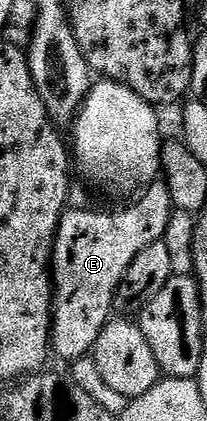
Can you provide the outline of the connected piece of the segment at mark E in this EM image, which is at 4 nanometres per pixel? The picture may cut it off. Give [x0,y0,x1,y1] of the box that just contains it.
[51,183,174,362]

